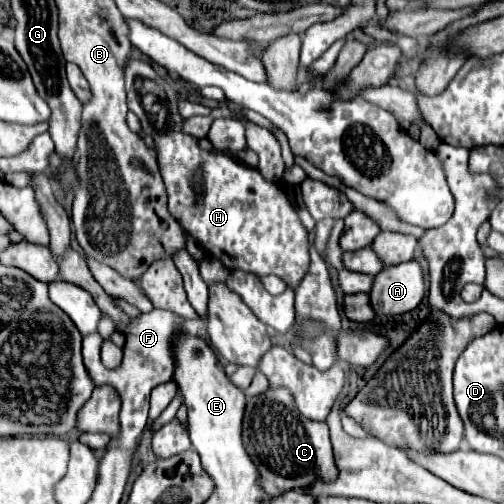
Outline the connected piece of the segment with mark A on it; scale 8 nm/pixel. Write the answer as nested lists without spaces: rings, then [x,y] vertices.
[[[412,260],[384,268],[374,278],[370,298],[376,314],[406,314],[424,300],[424,294],[422,266]]]

